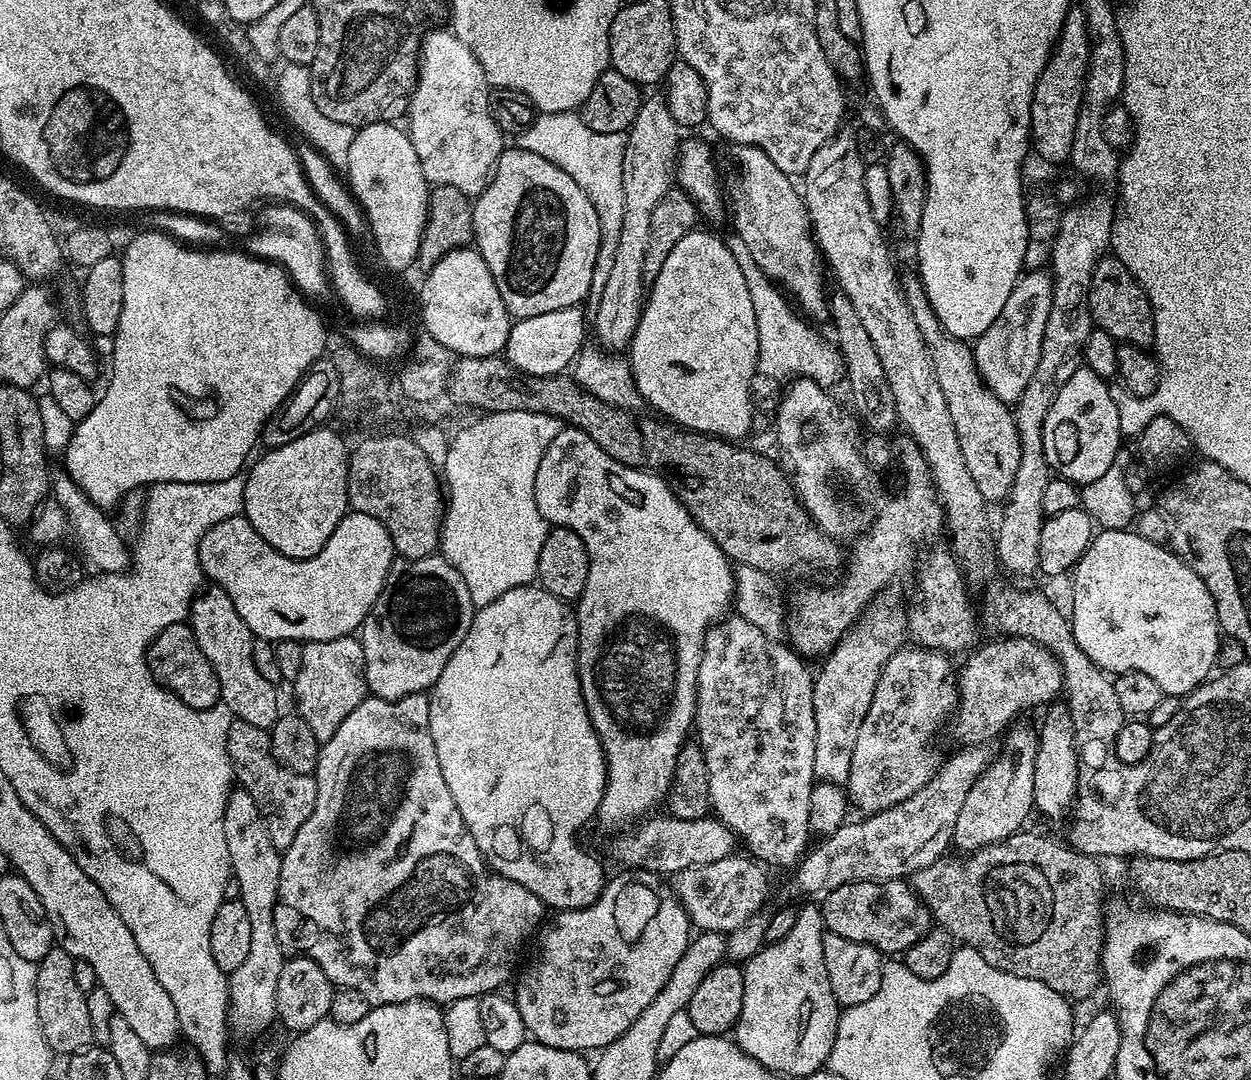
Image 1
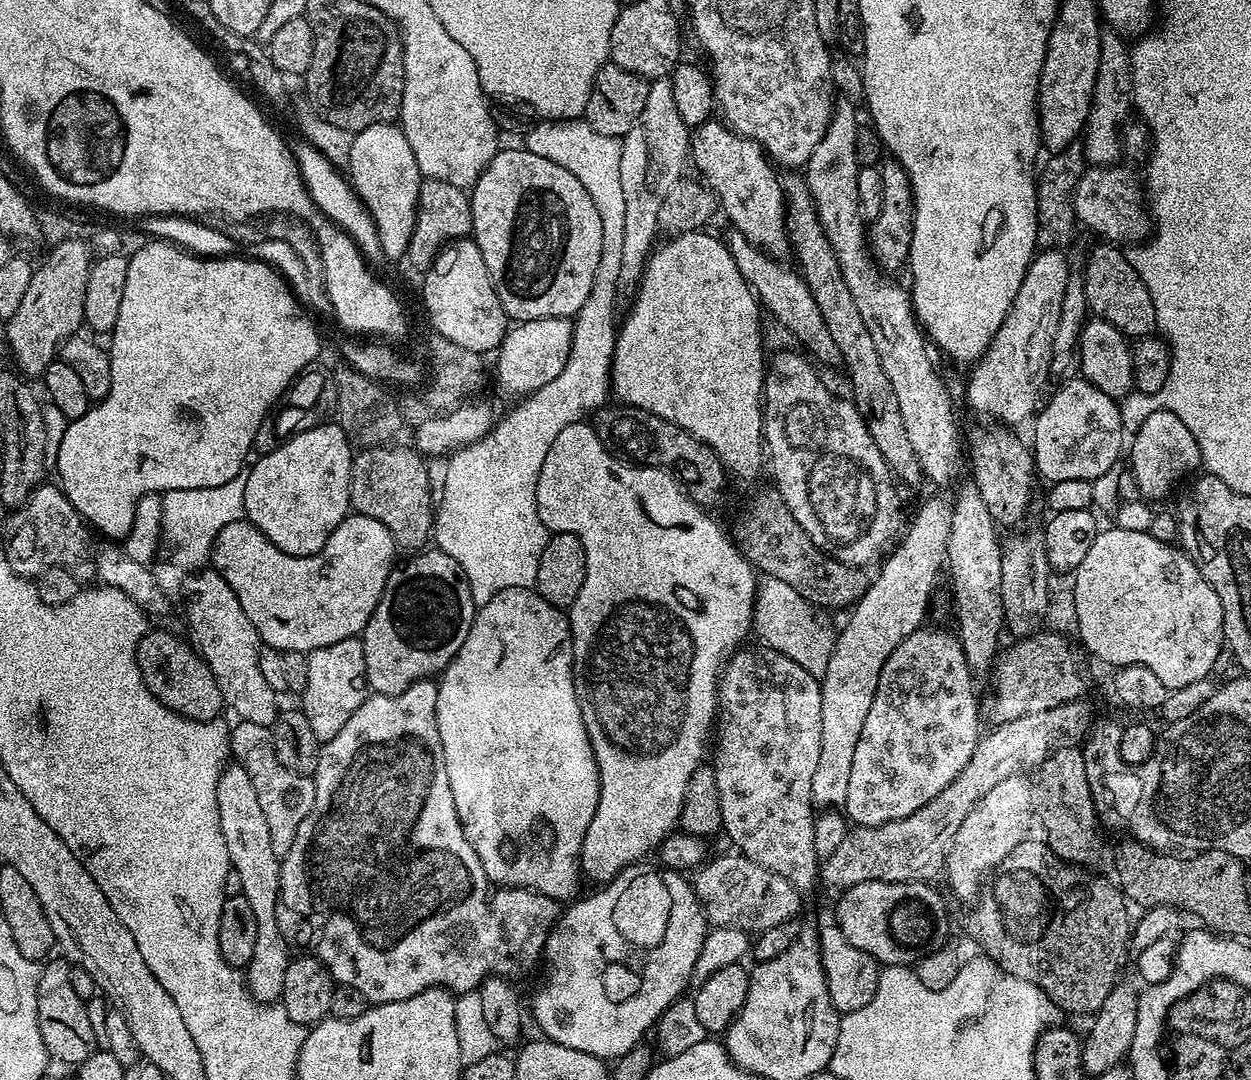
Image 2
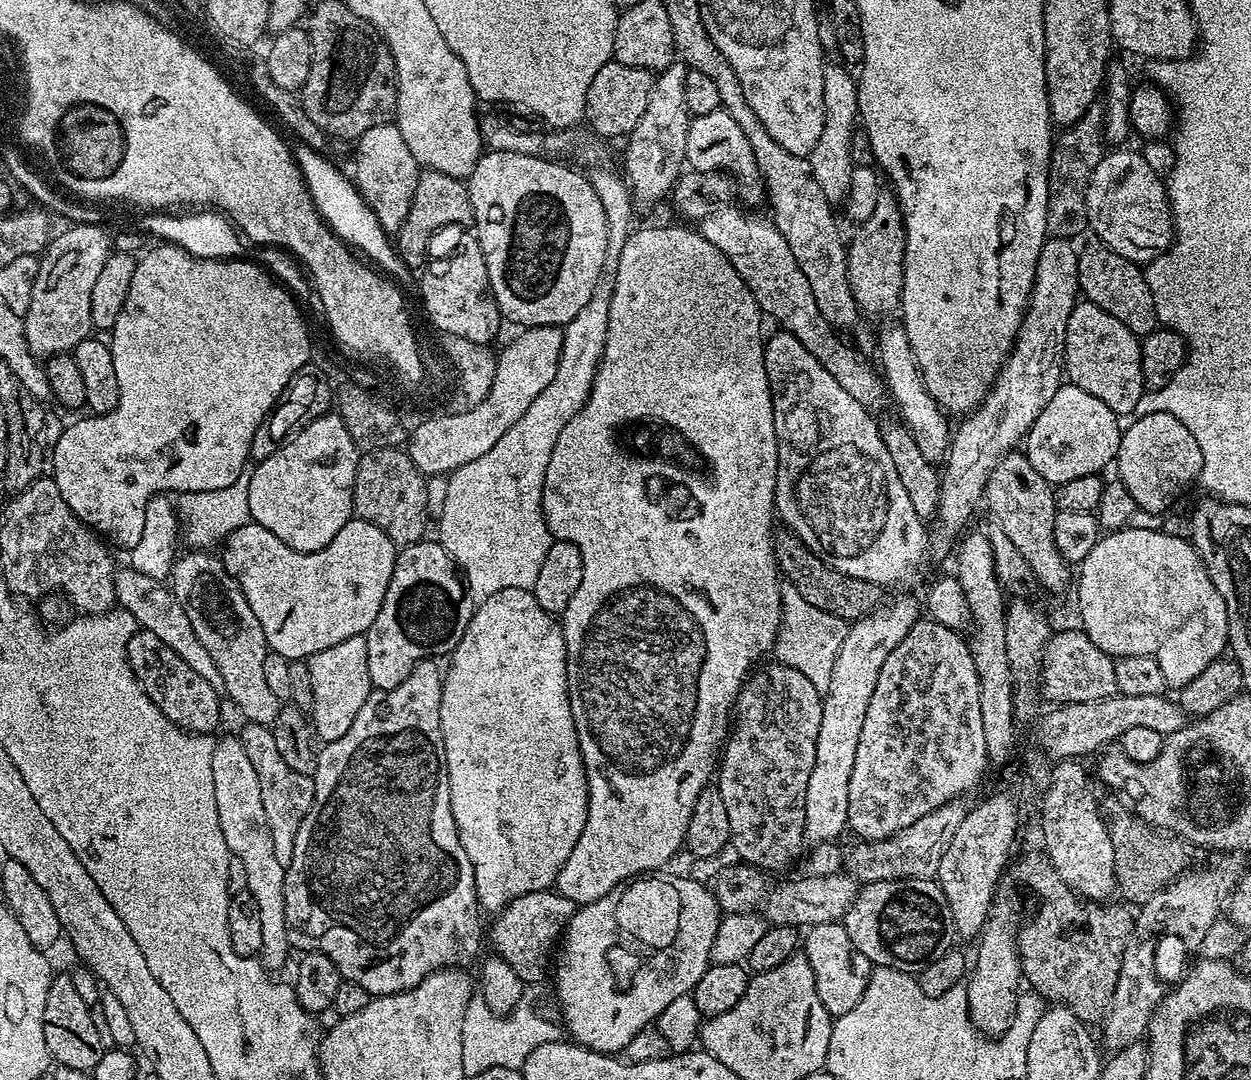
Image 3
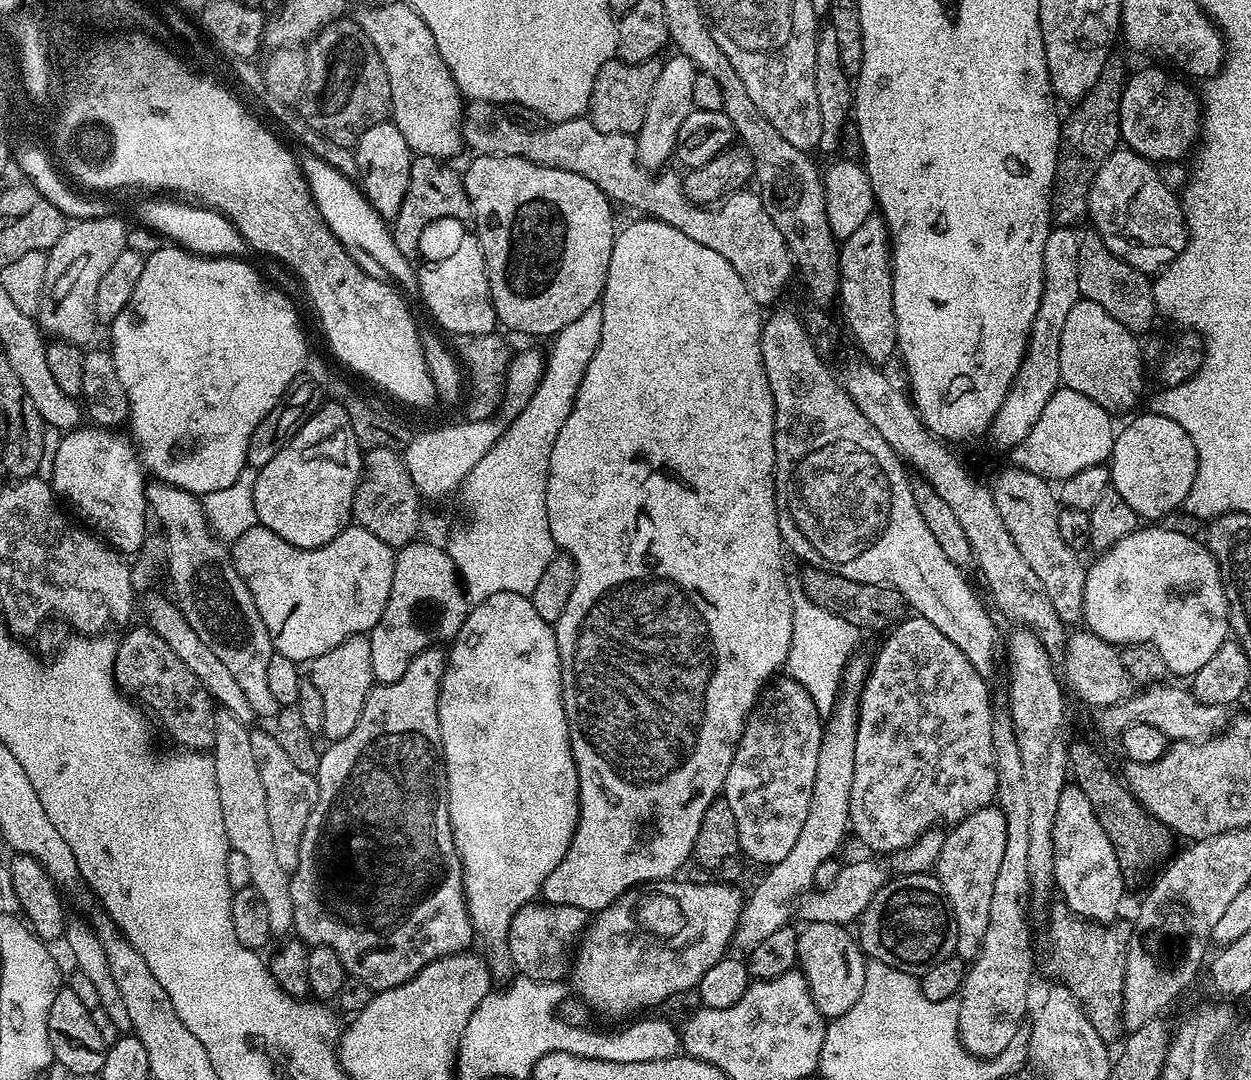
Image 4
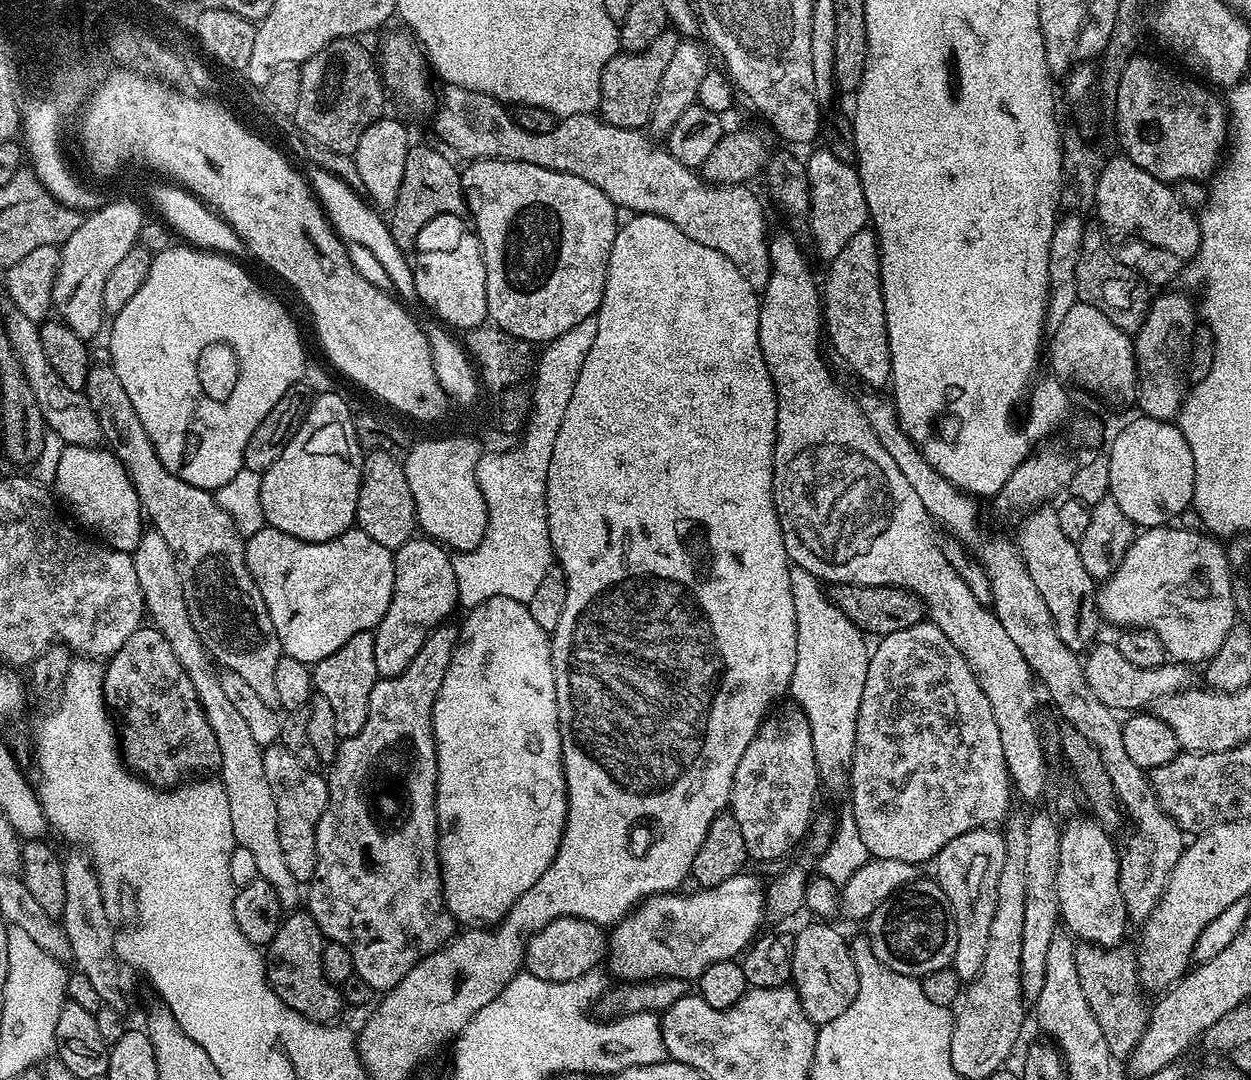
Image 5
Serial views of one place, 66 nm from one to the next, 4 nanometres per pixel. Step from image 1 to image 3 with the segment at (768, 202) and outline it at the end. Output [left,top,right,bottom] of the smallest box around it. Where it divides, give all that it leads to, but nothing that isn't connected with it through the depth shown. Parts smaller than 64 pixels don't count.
[684,108,765,205]

